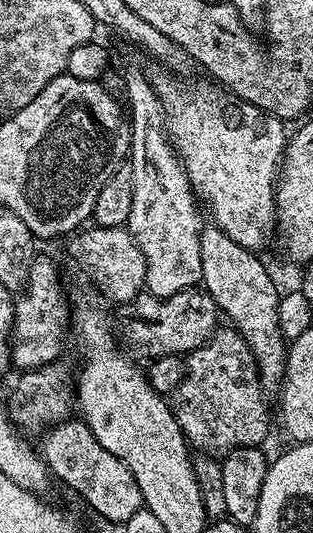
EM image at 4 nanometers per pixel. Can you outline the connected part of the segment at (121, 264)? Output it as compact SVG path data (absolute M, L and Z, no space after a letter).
M102 225L89 228L82 228L72 238L73 253L77 256L78 263L89 272L90 279L97 284L103 296L110 297L113 301L121 301L120 303L137 300L145 289L147 263L143 259L143 251L139 251L128 228Z

